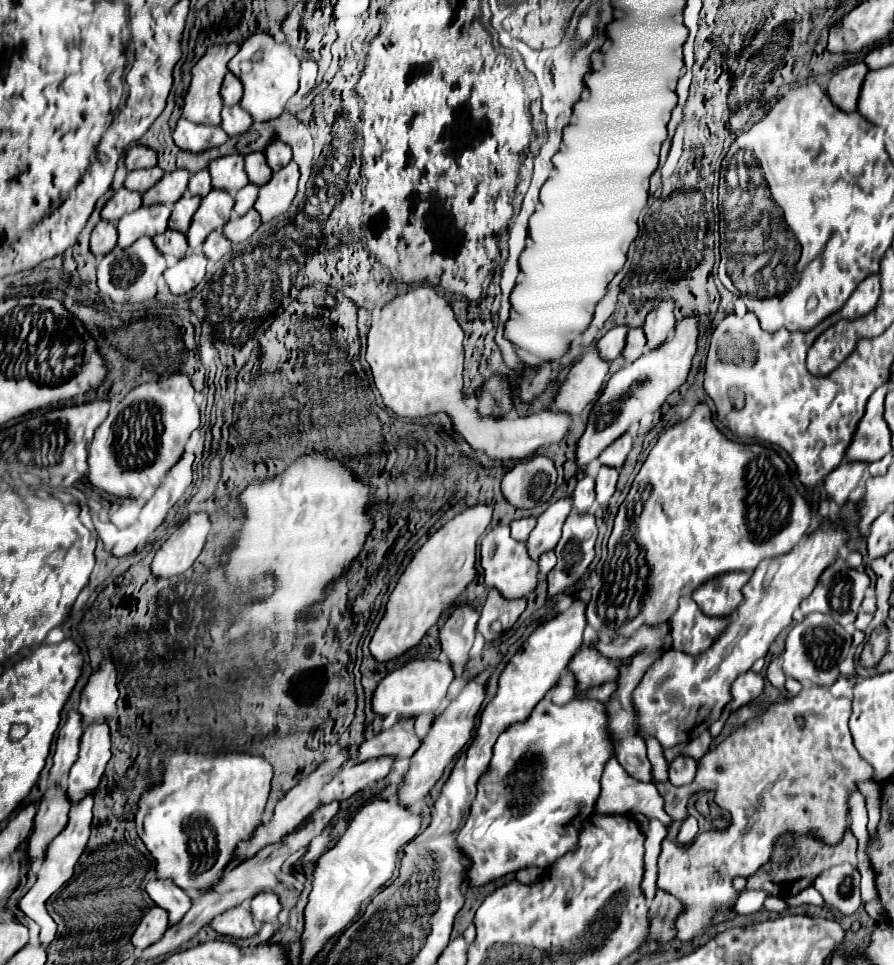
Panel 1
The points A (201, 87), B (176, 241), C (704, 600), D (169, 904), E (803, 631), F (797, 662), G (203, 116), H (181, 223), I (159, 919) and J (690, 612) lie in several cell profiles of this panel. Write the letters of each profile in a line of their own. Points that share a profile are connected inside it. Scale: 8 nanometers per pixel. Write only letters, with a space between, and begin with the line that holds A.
A G
B
C
D
E F
H
I
J

